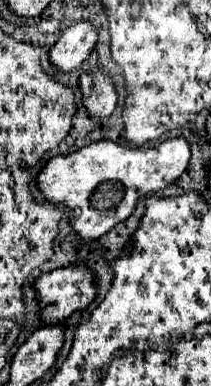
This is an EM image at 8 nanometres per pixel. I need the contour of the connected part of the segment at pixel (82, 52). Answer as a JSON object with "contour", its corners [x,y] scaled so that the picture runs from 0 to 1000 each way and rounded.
{"contour":[[[379,54],[284,85],[275,106],[237,127],[237,158],[294,184],[341,184],[417,153],[455,122],[455,106],[455,70],[427,54]]]}

